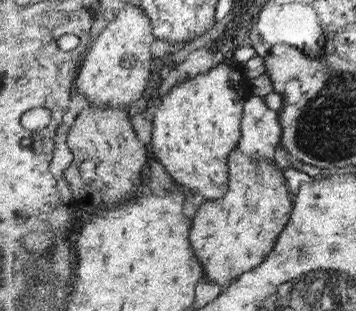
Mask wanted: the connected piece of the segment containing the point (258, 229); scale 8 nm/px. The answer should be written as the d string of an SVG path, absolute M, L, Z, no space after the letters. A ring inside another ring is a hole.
M238 147L230 158L229 167L231 180L228 194L218 201L208 201L202 205L192 231L194 247L206 270L205 277L220 285L222 289L230 287L240 276L251 272L265 260L275 249L276 242L290 221L292 210L295 209L294 193L286 187L284 170L274 164L274 159L252 158L252 155Z

